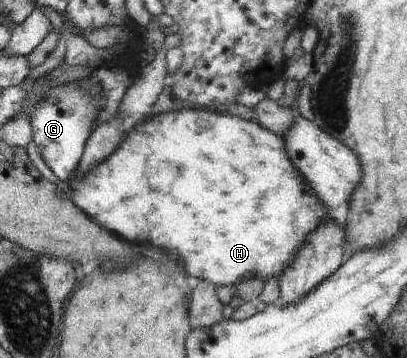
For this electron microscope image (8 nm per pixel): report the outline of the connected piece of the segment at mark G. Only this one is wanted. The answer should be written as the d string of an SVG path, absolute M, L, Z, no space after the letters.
M90 75L78 81L79 84L73 84L69 88L54 87L53 92L39 102L30 118L32 140L39 148L45 164L59 180L66 182L69 182L76 172L87 140L95 130L93 126L97 124L96 121L106 104L103 85L97 77Z

